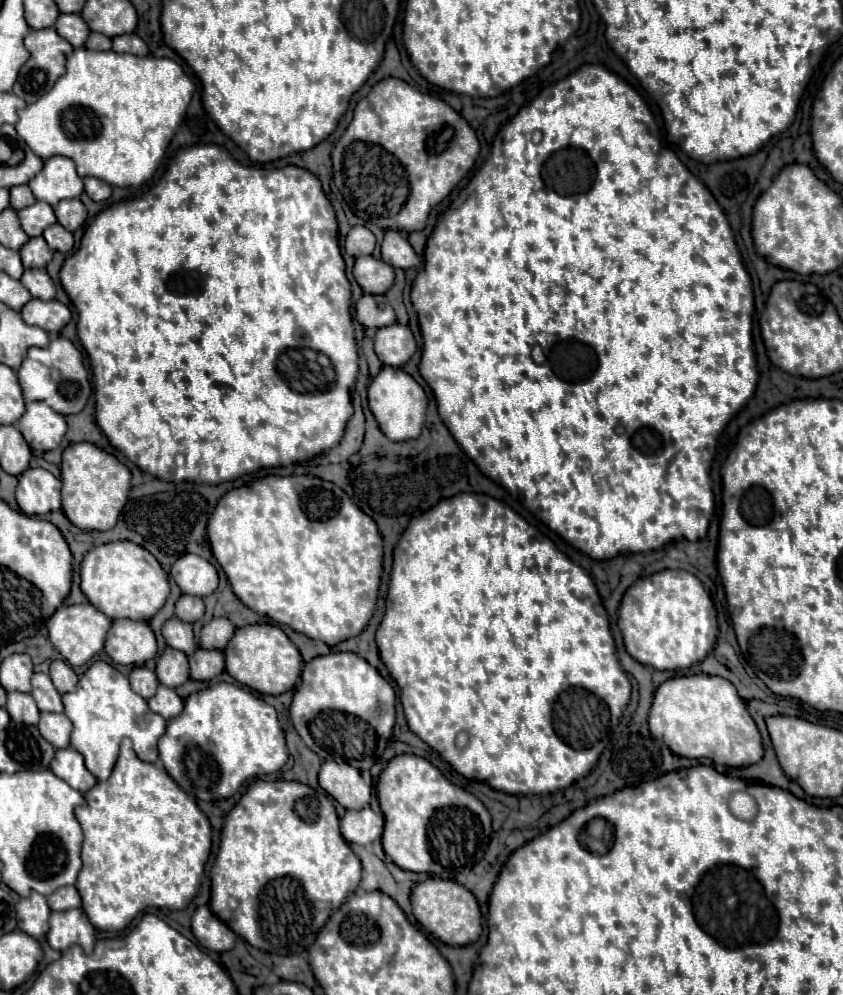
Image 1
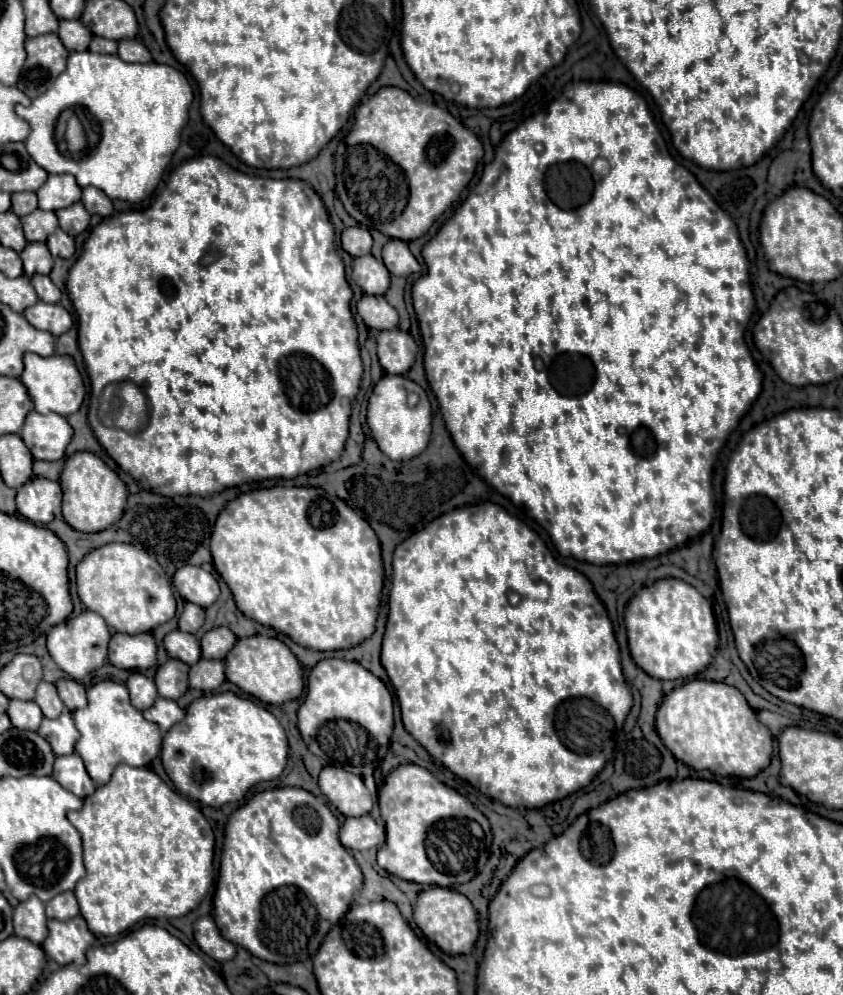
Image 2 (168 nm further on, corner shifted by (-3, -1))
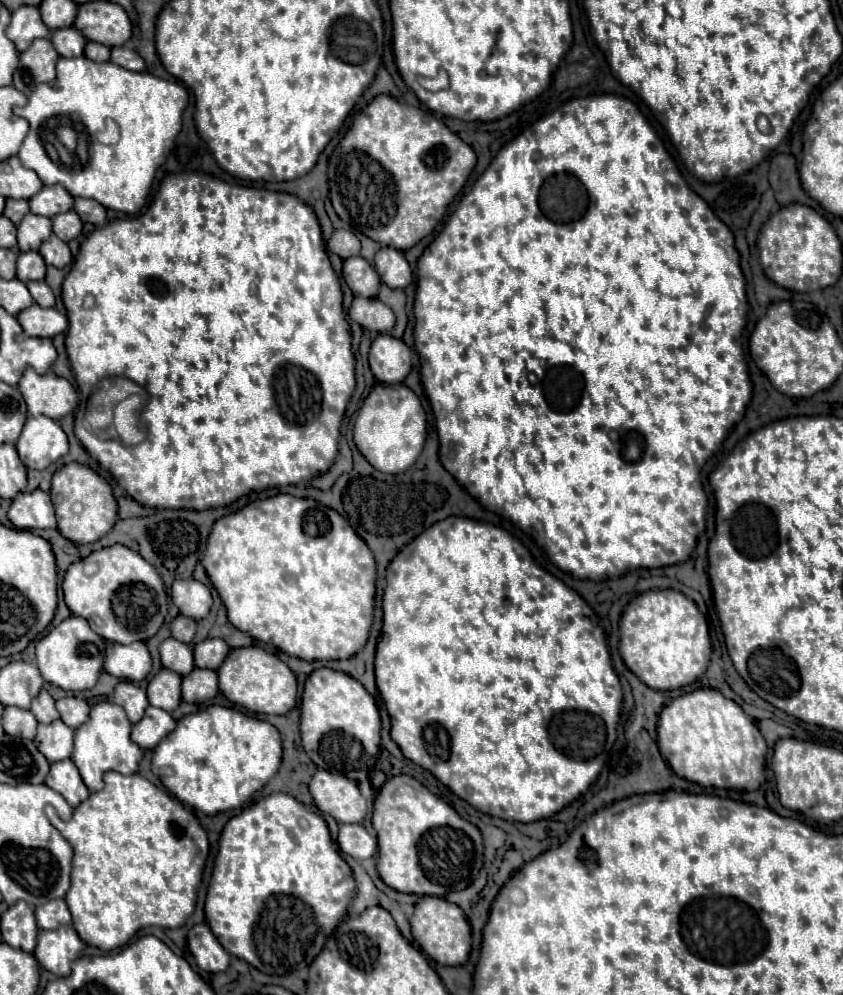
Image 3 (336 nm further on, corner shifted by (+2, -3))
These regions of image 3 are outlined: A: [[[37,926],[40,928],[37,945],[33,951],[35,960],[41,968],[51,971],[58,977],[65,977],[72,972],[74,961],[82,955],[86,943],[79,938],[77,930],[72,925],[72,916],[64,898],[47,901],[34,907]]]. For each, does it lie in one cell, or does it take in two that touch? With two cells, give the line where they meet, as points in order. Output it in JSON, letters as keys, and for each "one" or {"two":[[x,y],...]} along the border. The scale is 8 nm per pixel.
{"A":{"two":[[71,924],[61,924],[52,929],[40,929]]}}

